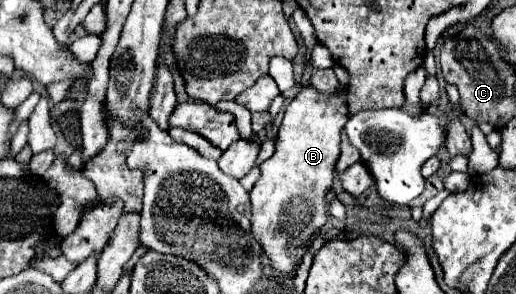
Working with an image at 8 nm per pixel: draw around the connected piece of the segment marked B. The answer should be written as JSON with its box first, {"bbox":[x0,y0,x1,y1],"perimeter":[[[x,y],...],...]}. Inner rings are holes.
{"bbox":[250,92,346,274],"perimeter":[[[300,92],[288,106],[278,130],[276,152],[260,164],[262,176],[250,190],[252,200],[252,234],[260,240],[264,252],[270,256],[272,266],[284,274],[294,274],[300,258],[306,254],[308,238],[326,224],[326,192],[332,188],[334,164],[340,156],[340,132],[346,124],[346,104],[342,98],[328,98],[318,92]]]}

